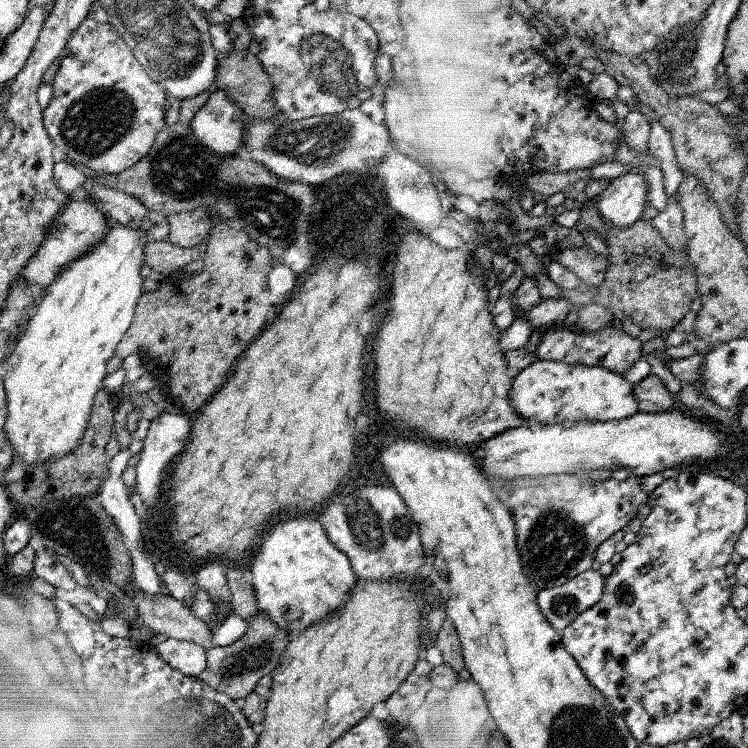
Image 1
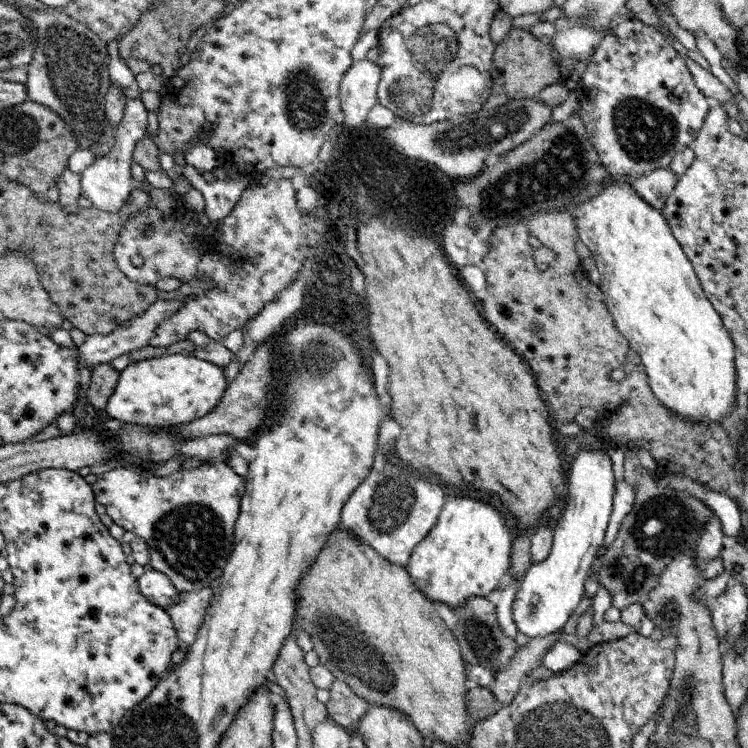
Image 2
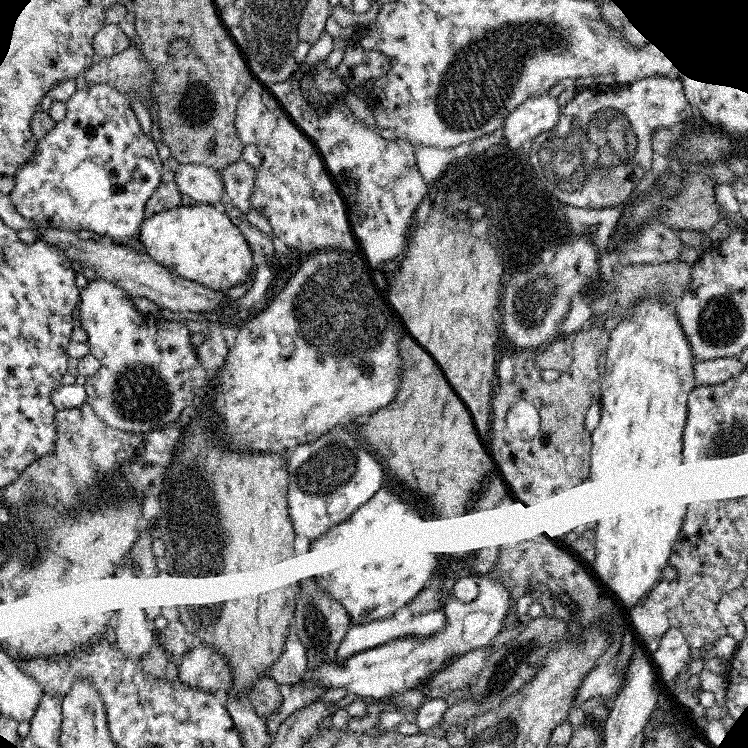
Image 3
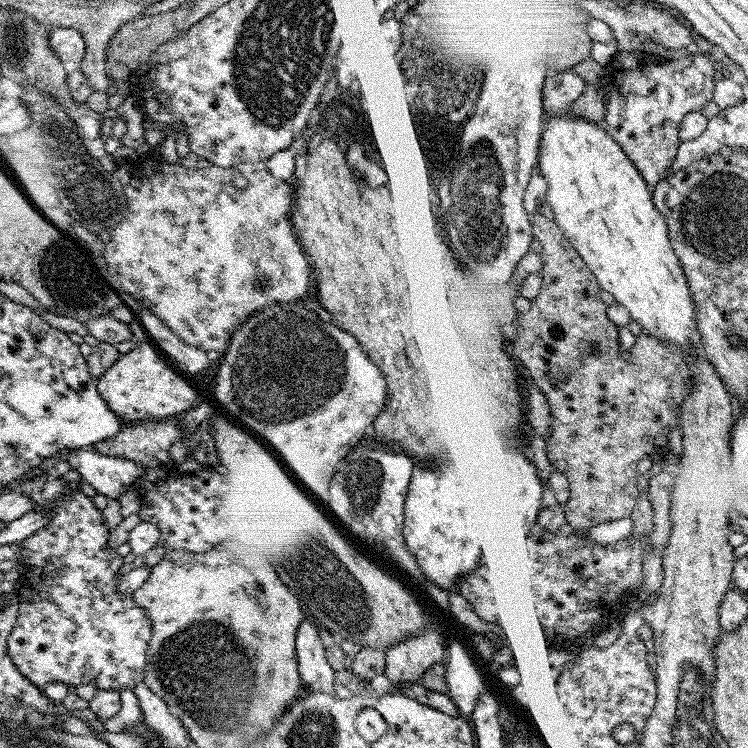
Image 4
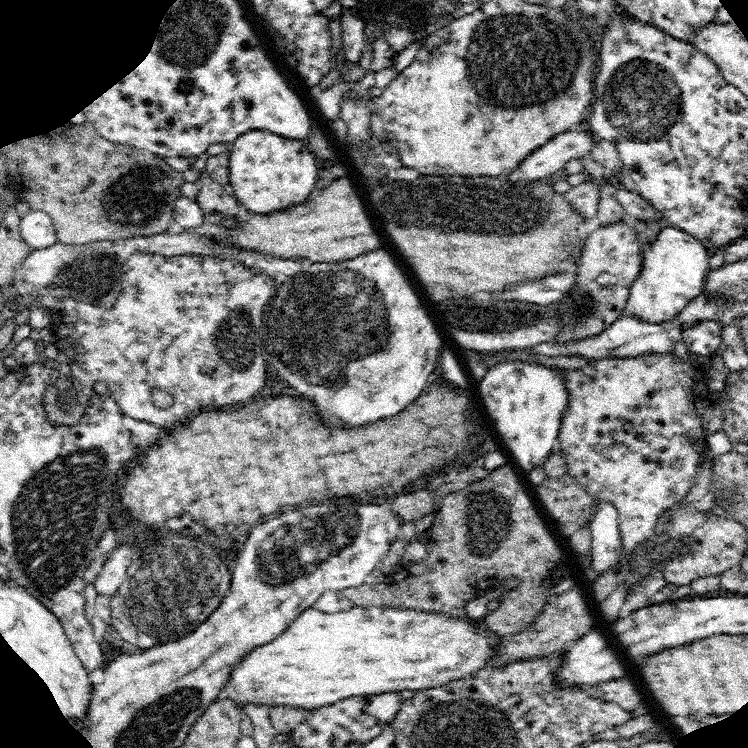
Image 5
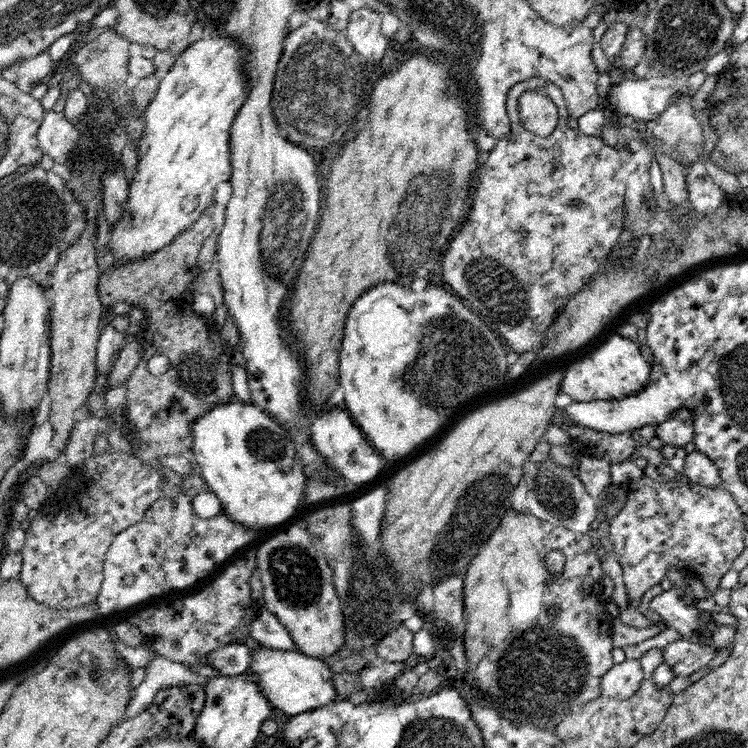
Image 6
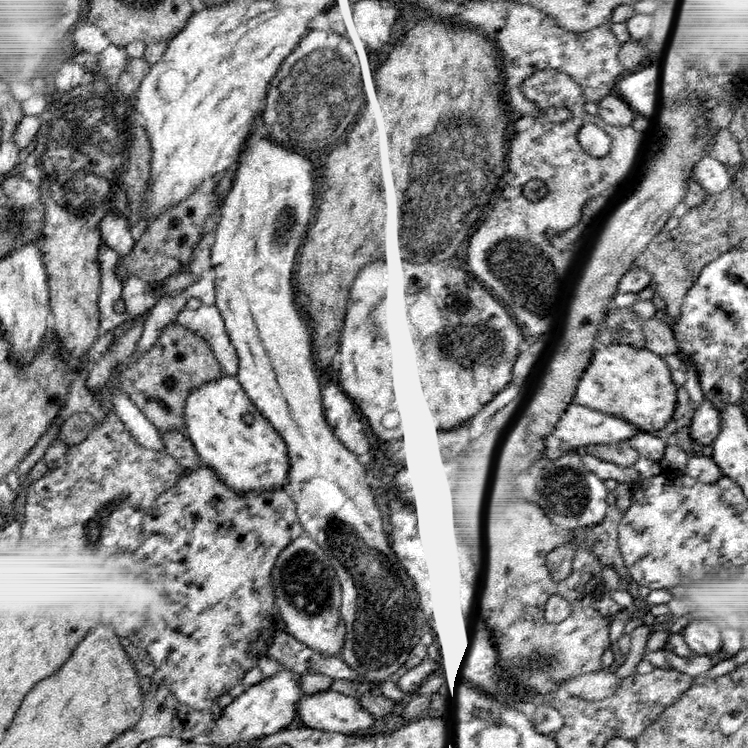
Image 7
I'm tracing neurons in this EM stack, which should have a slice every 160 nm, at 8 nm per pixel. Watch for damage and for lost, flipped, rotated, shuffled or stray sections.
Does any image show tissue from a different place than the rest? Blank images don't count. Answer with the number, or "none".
none

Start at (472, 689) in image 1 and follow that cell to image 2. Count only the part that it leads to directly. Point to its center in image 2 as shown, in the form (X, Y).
(283, 738)

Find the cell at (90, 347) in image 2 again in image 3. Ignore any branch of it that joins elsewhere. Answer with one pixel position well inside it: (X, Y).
(197, 182)

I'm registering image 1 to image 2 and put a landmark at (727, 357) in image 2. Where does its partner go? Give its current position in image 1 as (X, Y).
(20, 357)

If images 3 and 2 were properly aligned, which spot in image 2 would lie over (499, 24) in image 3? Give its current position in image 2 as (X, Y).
(283, 16)

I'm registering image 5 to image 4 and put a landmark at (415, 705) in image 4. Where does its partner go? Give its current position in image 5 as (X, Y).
(673, 212)

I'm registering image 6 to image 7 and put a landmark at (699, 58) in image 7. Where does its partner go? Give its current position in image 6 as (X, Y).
(695, 72)

